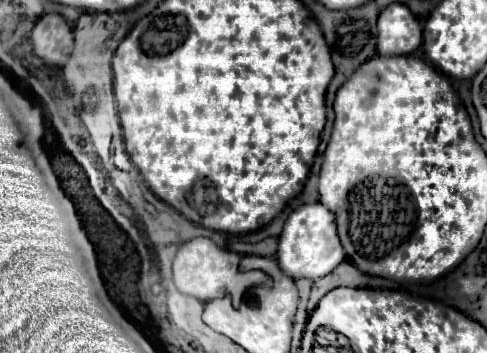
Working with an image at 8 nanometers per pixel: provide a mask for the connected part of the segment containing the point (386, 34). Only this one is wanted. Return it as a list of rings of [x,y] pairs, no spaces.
[[[392,3],[378,17],[378,55],[408,55],[422,43],[422,25],[406,5]]]

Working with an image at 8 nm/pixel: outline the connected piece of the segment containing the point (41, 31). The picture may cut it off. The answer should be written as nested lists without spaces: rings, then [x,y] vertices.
[[[58,13],[42,15],[32,29],[34,53],[44,59],[48,65],[62,67],[72,53],[74,33]]]

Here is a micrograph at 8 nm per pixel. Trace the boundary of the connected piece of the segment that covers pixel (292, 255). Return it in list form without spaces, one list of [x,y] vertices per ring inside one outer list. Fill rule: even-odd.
[[[322,203],[300,205],[284,223],[278,243],[278,265],[292,279],[320,279],[334,271],[344,261],[344,249],[340,245],[334,213],[328,211]]]

